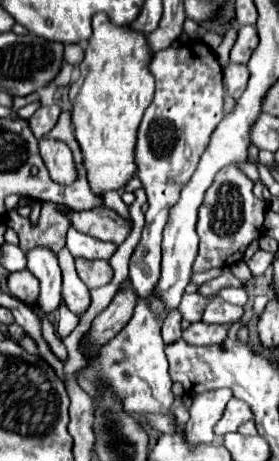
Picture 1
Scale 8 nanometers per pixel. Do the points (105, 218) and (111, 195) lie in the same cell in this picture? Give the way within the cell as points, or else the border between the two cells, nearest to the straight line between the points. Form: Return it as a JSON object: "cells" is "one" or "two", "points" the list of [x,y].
{"cells":"two","points":[[103,205],[110,208],[110,210],[114,210],[114,212],[116,212],[116,214],[118,214],[120,218],[131,221]]}

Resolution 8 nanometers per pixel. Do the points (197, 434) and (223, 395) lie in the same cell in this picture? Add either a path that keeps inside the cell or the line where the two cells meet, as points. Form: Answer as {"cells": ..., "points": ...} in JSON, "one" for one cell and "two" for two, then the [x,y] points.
{"cells":"one","points":[[205,414]]}

